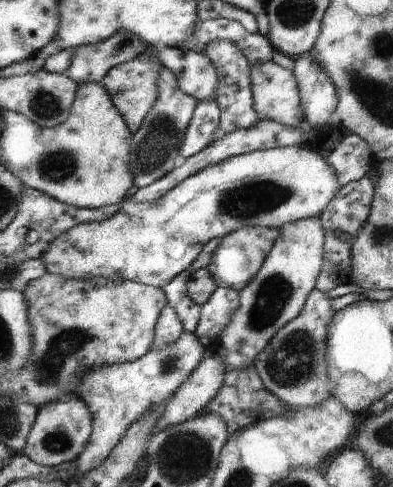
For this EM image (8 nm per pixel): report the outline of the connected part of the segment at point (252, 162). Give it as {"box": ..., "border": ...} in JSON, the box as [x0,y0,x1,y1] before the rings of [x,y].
{"box":[42,147,340,289],"border":[[[275,147],[272,149],[253,151],[252,153],[245,153],[228,158],[223,162],[219,162],[219,164],[206,166],[204,169],[201,169],[199,173],[181,181],[179,185],[171,189],[163,198],[156,200],[156,202],[140,203],[133,200],[131,196],[125,198],[119,204],[120,209],[111,218],[101,221],[100,223],[92,222],[80,224],[60,234],[60,236],[51,243],[51,249],[44,254],[42,259],[45,261],[46,269],[49,273],[58,274],[65,278],[87,279],[103,277],[118,281],[140,282],[162,289],[166,284],[169,284],[175,276],[181,274],[181,272],[193,264],[193,261],[197,258],[197,255],[209,240],[222,239],[224,236],[235,233],[237,229],[244,226],[275,227],[279,229],[290,222],[319,217],[330,204],[332,198],[340,192],[340,188],[340,181],[333,166],[331,166],[328,161],[324,160],[319,153],[310,148]]]}

